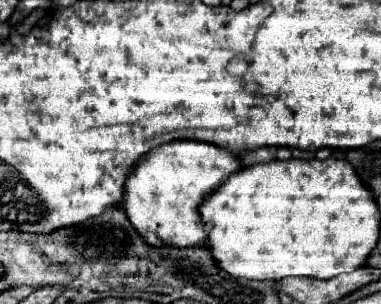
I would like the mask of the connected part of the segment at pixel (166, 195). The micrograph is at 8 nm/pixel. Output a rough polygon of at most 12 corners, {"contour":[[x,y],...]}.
{"contour":[[209,143],[155,147],[123,209],[153,247],[205,245],[199,203],[243,165]]}

